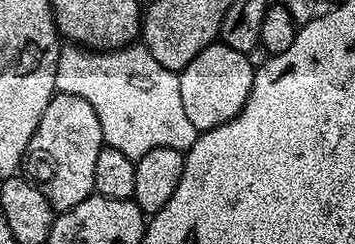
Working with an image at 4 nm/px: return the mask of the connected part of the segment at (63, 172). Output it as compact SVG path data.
M55 92L48 107L44 107L44 115L40 115L40 127L36 127L30 140L30 148L54 167L52 179L44 184L44 192L55 211L66 213L76 207L76 203L95 196L96 158L103 147L100 119L96 119L92 103L80 99L80 95Z

